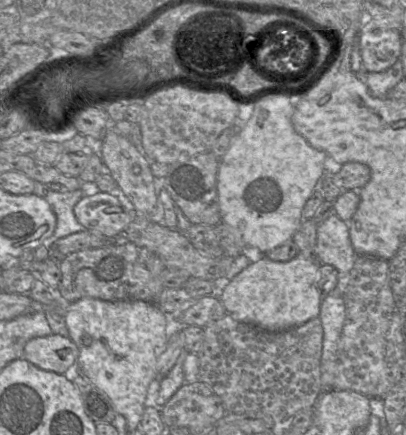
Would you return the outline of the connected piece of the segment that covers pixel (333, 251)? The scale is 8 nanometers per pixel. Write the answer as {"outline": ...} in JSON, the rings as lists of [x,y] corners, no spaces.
{"outline":[[[336,214],[317,225],[317,238],[314,254],[321,264],[333,266],[338,271],[338,283],[331,296],[343,296],[348,286],[350,273],[354,266],[356,255],[350,240],[349,222],[341,220]]]}

